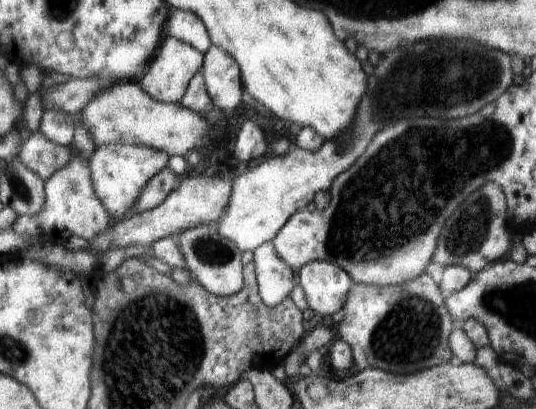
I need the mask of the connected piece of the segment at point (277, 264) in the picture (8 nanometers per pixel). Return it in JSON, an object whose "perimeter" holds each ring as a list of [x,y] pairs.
{"perimeter":[[[269,241],[254,250],[256,281],[262,301],[268,306],[277,306],[290,296],[293,283],[293,269],[289,268],[275,252],[273,242]]]}

